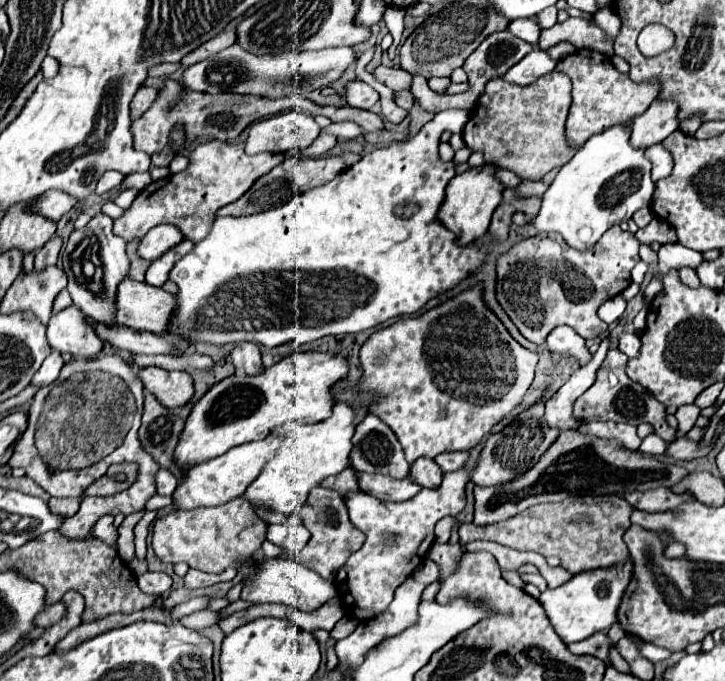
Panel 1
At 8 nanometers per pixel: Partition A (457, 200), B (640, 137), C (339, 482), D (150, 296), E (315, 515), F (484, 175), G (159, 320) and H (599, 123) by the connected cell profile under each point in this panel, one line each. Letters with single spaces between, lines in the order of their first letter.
A F
B
C
D G
E
H

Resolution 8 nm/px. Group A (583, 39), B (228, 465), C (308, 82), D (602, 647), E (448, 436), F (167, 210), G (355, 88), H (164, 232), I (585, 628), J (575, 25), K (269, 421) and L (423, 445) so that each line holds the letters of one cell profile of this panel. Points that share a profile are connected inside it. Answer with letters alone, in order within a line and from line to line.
A J
B
C
D
E L
F
G
H
I
K

